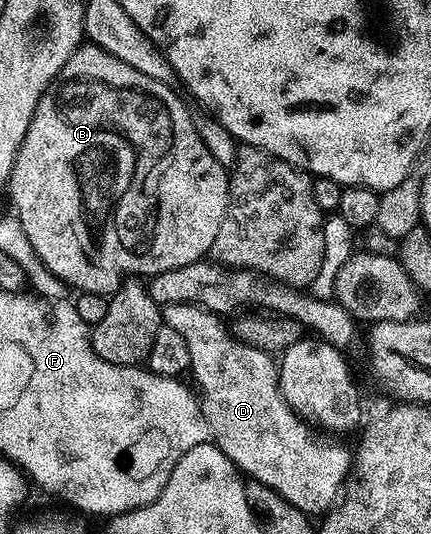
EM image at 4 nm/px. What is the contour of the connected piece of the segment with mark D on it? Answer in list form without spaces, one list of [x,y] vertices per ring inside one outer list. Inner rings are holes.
[[[193,302],[164,306],[161,309],[161,319],[187,342],[187,352],[191,354],[188,372],[197,380],[196,388],[205,404],[209,432],[223,455],[227,455],[227,459],[231,459],[242,474],[250,473],[248,476],[252,480],[271,487],[276,493],[283,495],[287,503],[299,507],[299,511],[310,515],[324,514],[342,492],[351,468],[351,453],[341,445],[320,445],[309,434],[310,428],[283,399],[277,382],[278,362],[263,350],[256,350],[245,342],[237,341],[218,314]]]

